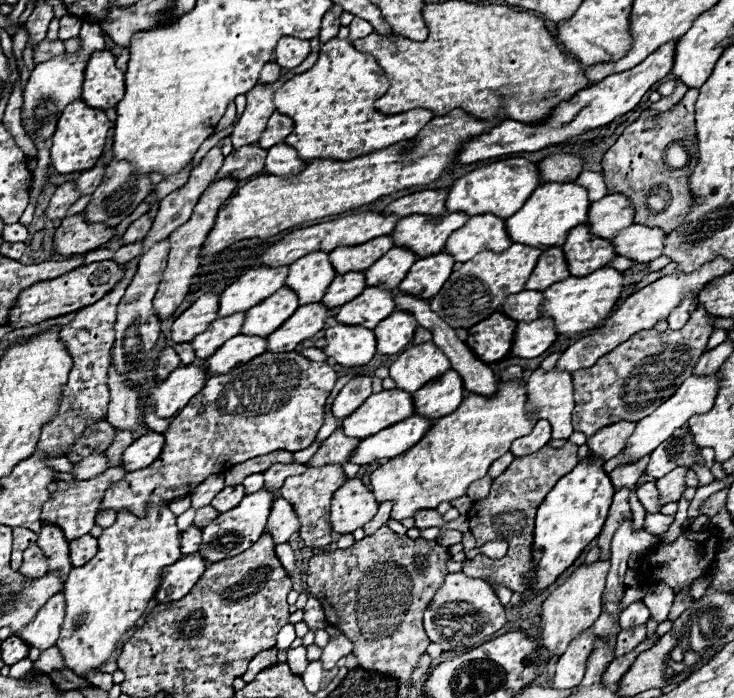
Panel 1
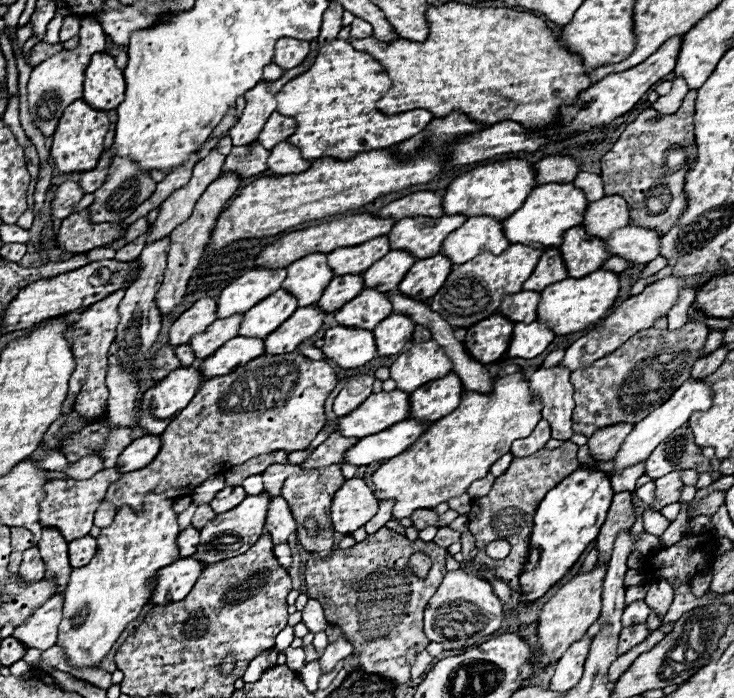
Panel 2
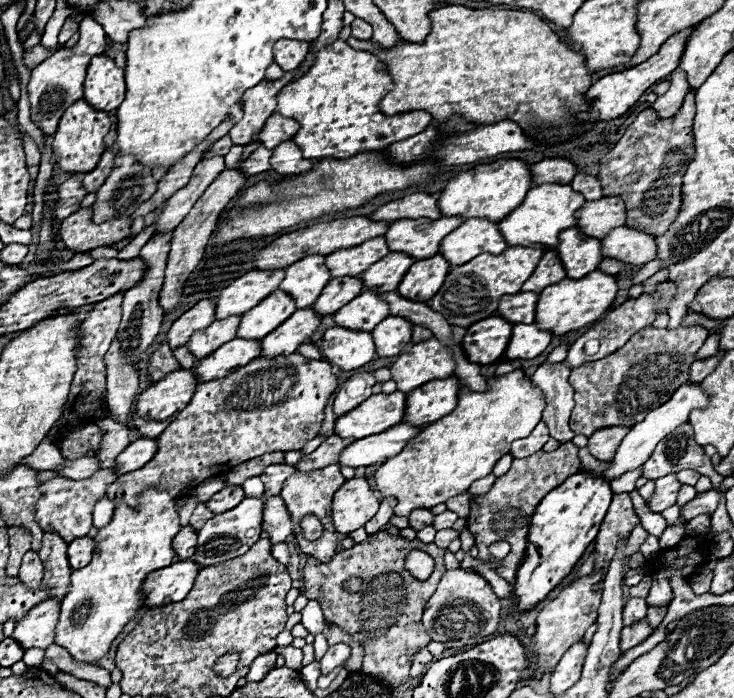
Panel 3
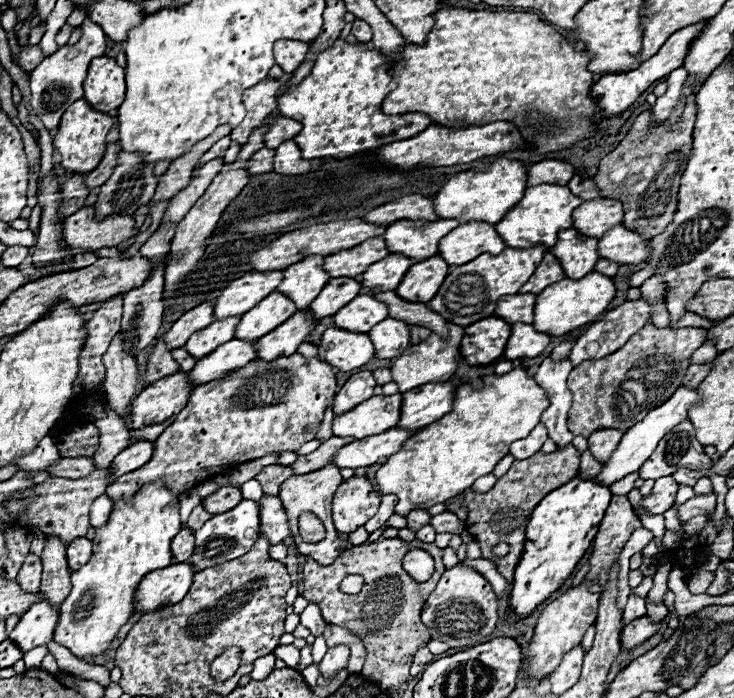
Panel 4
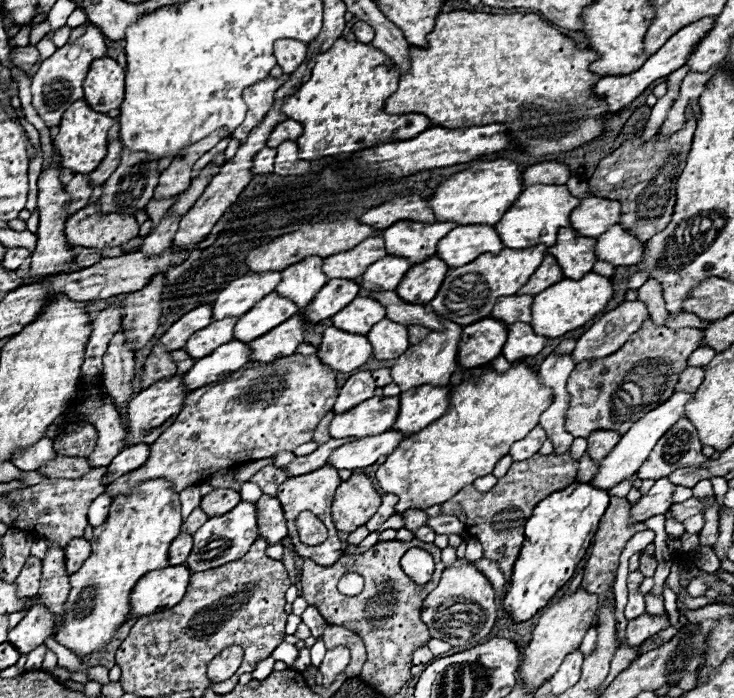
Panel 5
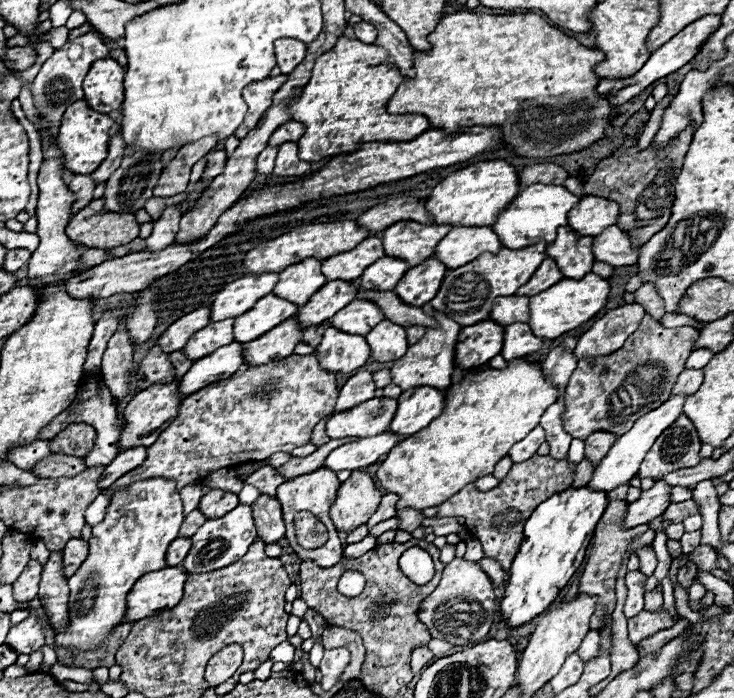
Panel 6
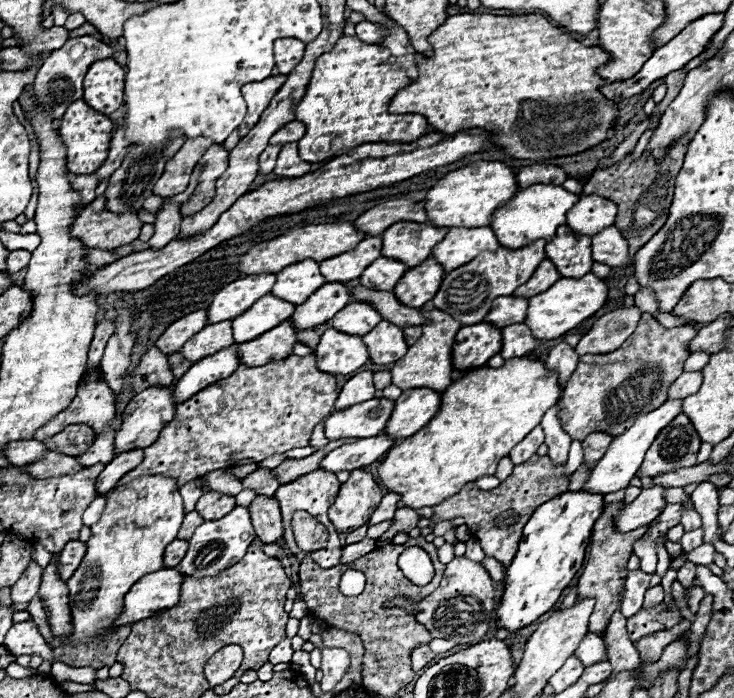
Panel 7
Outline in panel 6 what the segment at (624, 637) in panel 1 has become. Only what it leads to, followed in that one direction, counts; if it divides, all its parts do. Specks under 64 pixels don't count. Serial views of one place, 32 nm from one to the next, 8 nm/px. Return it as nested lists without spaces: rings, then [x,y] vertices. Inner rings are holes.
[[[644,610],[644,614],[638,614],[638,618],[630,618],[628,620],[628,638],[632,644],[642,642],[644,638],[656,634],[658,630],[670,628],[674,622],[670,618],[670,614],[666,610],[662,612],[648,612]]]

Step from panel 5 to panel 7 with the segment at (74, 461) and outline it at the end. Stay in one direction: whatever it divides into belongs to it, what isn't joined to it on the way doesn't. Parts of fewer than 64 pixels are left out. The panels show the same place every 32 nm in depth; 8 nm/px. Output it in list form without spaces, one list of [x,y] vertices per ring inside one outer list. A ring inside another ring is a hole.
[[[48,452],[44,454],[44,458],[40,458],[40,462],[34,462],[32,466],[28,466],[28,474],[34,478],[54,478],[54,476],[70,476],[80,472],[84,466],[72,458],[72,456],[64,456],[64,454],[56,454],[56,452]]]

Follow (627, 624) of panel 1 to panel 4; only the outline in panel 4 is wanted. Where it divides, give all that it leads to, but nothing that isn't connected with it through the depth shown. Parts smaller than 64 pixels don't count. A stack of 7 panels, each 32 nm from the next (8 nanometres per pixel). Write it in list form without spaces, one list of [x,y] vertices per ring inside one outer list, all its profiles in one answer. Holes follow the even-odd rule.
[[[630,596],[624,608],[624,624],[630,624],[632,620],[642,618],[644,614],[646,614],[646,600],[640,596]]]

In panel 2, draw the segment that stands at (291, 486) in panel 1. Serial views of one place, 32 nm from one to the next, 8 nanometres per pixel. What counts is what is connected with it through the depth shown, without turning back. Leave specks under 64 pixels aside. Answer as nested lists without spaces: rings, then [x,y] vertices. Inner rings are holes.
[[[332,464],[332,466],[326,466],[326,468],[312,468],[312,470],[304,470],[304,474],[296,474],[292,478],[288,478],[282,486],[282,492],[280,496],[286,498],[286,502],[290,504],[292,508],[292,514],[298,522],[298,540],[300,544],[308,550],[308,552],[314,552],[318,556],[328,556],[332,552],[332,546],[334,546],[334,530],[332,530],[332,524],[330,524],[330,502],[334,498],[334,492],[346,482],[346,478],[342,476],[342,470],[340,470],[340,464]],[[306,520],[314,520],[318,524],[318,534],[312,538],[308,536],[304,524]]]

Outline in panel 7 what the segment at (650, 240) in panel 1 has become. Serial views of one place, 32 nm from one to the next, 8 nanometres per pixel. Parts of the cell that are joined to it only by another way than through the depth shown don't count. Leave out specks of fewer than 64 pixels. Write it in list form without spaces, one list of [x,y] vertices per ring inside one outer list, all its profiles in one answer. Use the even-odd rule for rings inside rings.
[[[616,226],[604,228],[592,236],[592,258],[608,266],[628,266],[634,264],[634,256],[628,252],[628,240]]]

